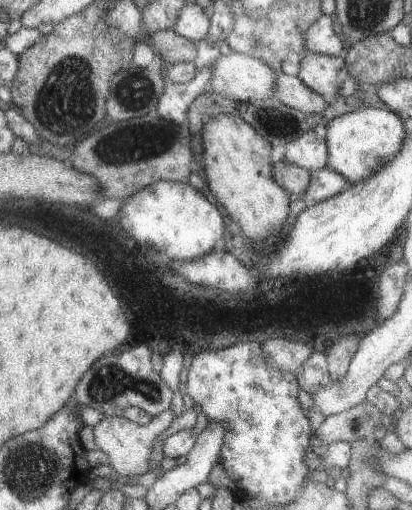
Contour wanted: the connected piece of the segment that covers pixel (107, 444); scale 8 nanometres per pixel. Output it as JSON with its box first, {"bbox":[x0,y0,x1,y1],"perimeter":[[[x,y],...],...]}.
{"bbox":[93,409,175,477],"perimeter":[[[168,409],[153,418],[148,425],[143,426],[132,423],[123,417],[106,413],[106,416],[93,429],[95,444],[99,450],[108,455],[109,466],[113,473],[125,477],[140,476],[149,471],[149,462],[155,439],[173,423],[175,418],[175,413]]]}

